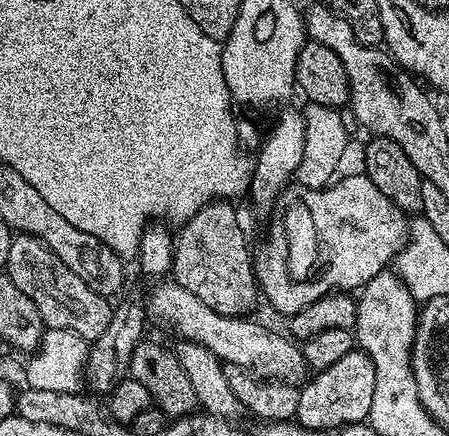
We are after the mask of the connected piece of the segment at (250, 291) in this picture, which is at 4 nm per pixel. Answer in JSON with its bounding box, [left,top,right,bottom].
[172,201,259,316]

